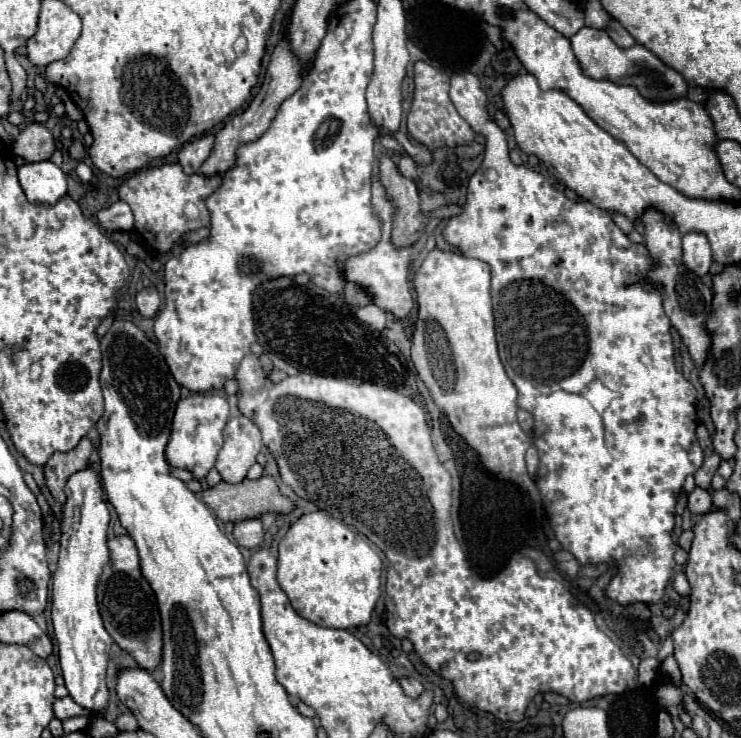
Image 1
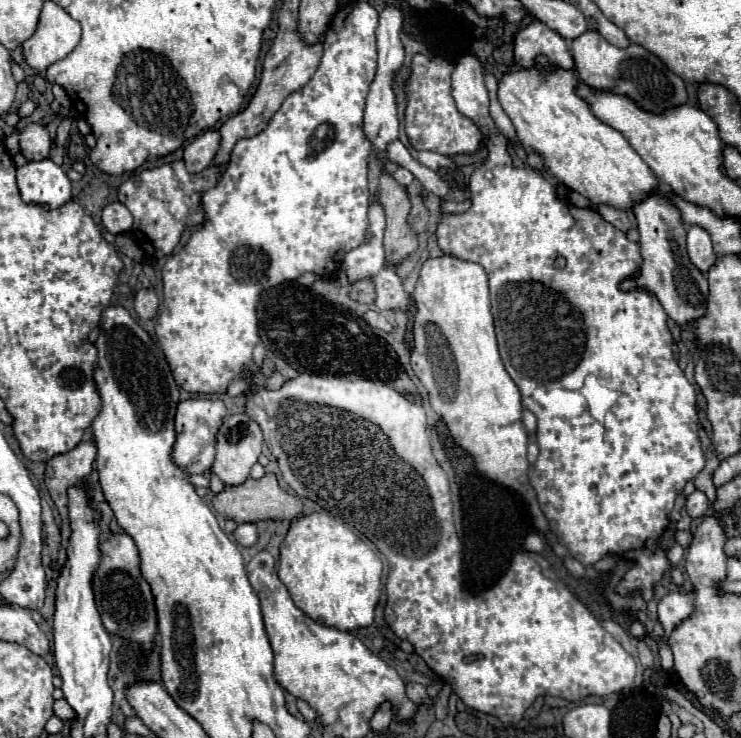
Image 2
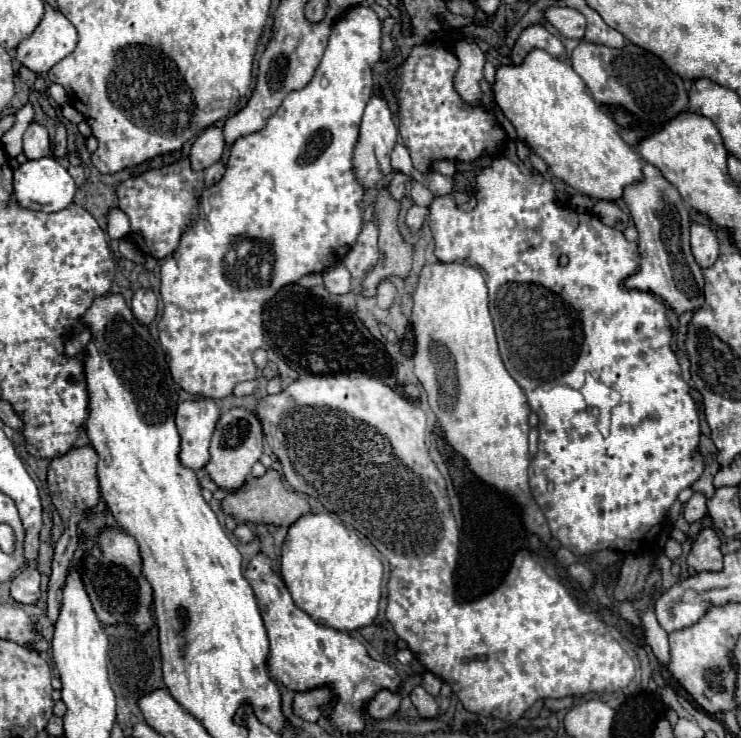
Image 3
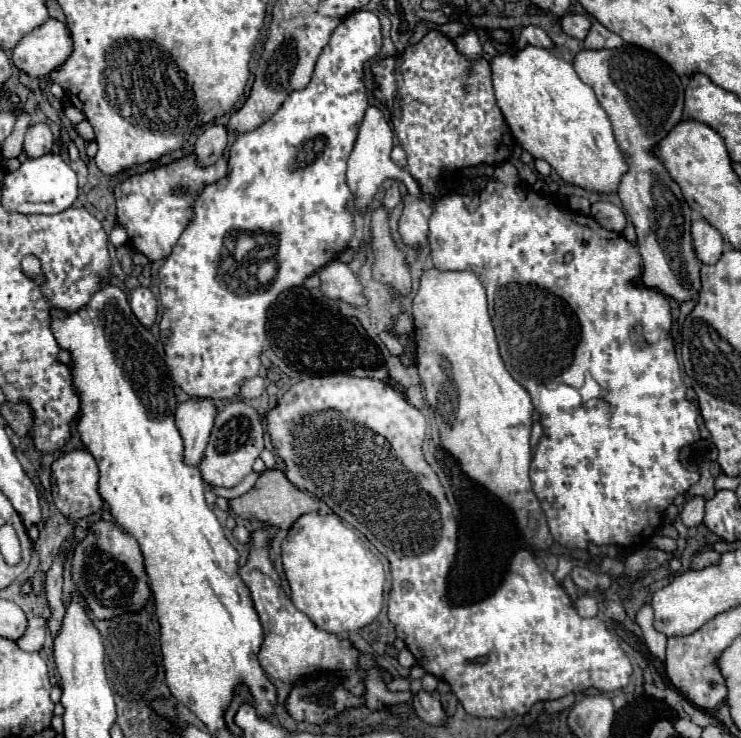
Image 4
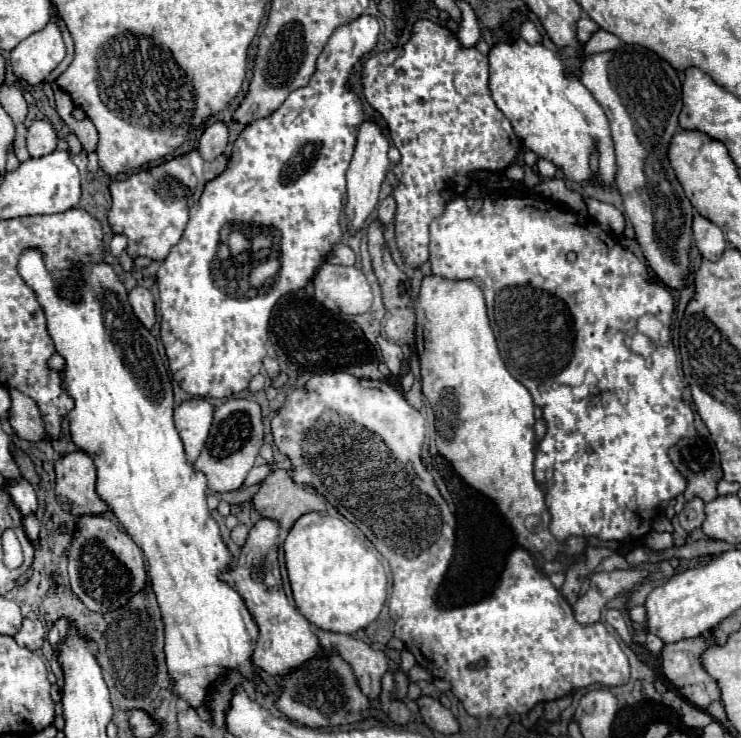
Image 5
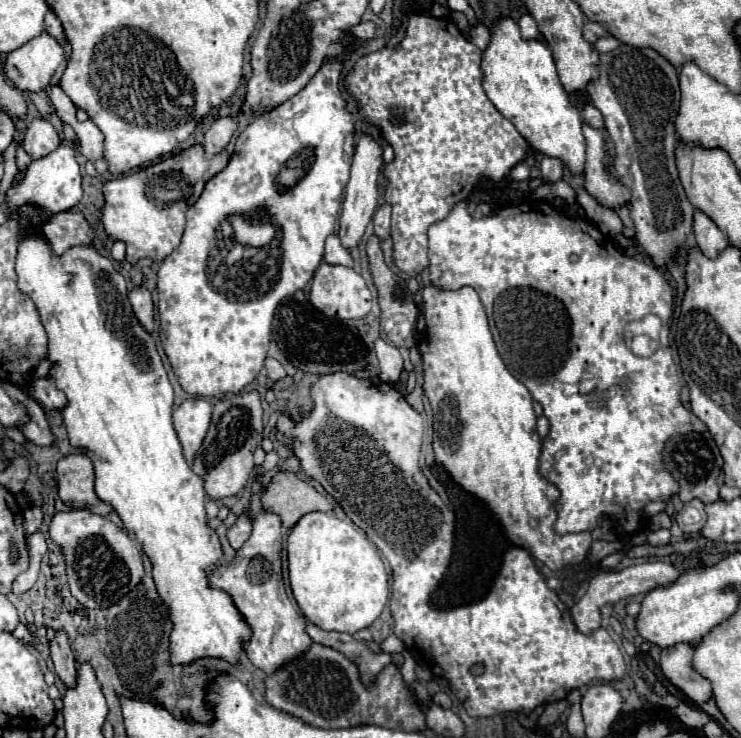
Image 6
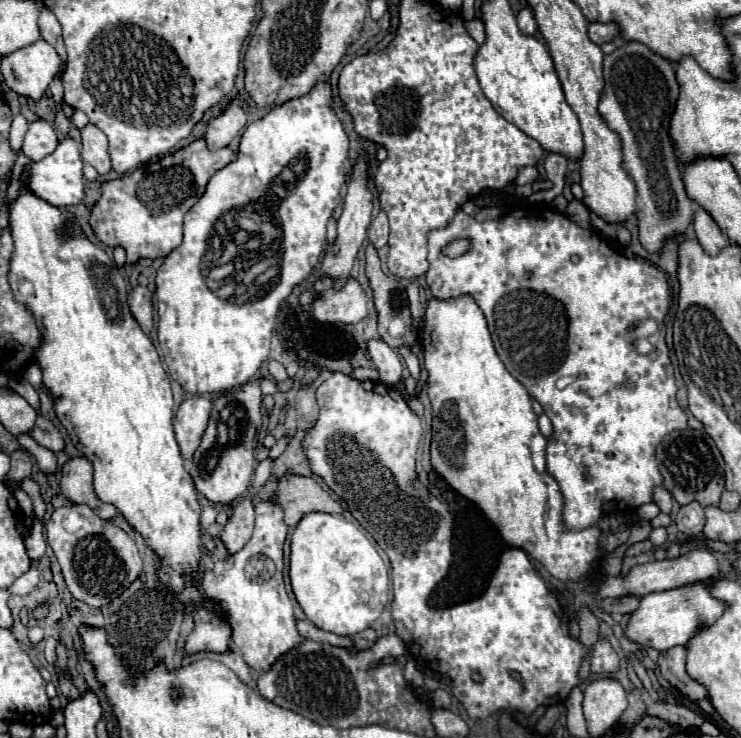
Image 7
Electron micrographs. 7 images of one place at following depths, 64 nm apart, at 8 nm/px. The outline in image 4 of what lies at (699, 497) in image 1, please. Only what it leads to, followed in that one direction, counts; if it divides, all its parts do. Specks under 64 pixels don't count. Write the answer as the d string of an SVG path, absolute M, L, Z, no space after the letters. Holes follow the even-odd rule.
M692 498L684 504L684 508L680 512L680 518L682 518L682 524L686 528L694 528L694 526L700 526L703 523L705 501L702 498Z

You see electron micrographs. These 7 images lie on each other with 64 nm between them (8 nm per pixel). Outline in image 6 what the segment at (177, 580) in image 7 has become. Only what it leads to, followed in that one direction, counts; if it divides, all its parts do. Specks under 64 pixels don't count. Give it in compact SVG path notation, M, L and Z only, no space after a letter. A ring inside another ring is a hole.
M24 204L24 206L20 206L18 208L18 212L16 212L16 218L18 218L18 224L20 224L20 240L18 240L18 254L16 254L16 274L18 274L18 290L22 290L24 294L28 294L30 298L32 298L32 302L36 304L36 308L38 308L38 314L40 314L40 318L44 320L44 328L46 328L46 332L48 332L48 356L46 356L46 360L52 364L52 368L50 368L50 372L48 372L48 378L52 378L54 382L56 382L56 388L58 390L62 390L64 394L66 394L66 398L68 398L68 402L66 402L66 406L60 410L60 414L62 414L62 420L64 420L64 426L66 426L66 430L68 430L68 438L70 438L70 444L72 446L76 446L76 448L82 448L82 450L86 450L86 452L94 452L94 454L88 454L88 458L92 460L92 464L94 464L94 470L96 470L96 496L102 500L102 502L106 502L106 504L110 504L118 514L120 514L120 518L122 518L122 522L124 522L124 526L126 526L126 530L130 530L130 532L134 532L136 534L136 540L142 544L142 550L150 556L150 562L152 562L152 574L154 574L154 582L156 582L156 586L158 586L158 594L162 596L162 600L170 606L170 618L172 618L172 622L174 622L174 630L172 630L172 634L170 634L170 654L172 654L172 662L174 664L190 664L192 660L196 660L196 658L204 658L204 656L212 656L212 658L224 658L224 660L228 660L230 664L236 664L236 660L238 660L238 652L240 652L240 648L242 648L242 640L246 640L248 636L250 636L250 628L248 628L248 624L244 622L244 618L240 616L240 612L236 610L236 606L232 604L232 598L226 594L226 592L222 592L222 590L214 590L214 588L210 588L208 586L208 578L206 578L206 568L208 568L208 564L216 564L218 560L220 560L220 556L222 556L222 548L220 548L220 542L218 542L218 536L216 536L216 532L206 524L206 512L204 512L204 498L206 498L206 492L204 492L204 486L202 486L202 478L198 478L192 470L190 470L190 466L186 464L186 460L184 460L184 456L182 456L182 448L180 448L180 442L178 442L178 436L176 436L176 432L174 432L174 426L172 426L172 406L174 406L174 394L172 394L172 384L170 384L170 380L168 380L168 374L166 374L166 370L164 370L164 366L162 366L162 360L160 360L160 356L158 356L158 352L156 352L156 344L154 344L154 340L152 340L152 336L140 326L140 322L136 320L136 316L134 316L134 320L132 320L132 308L130 308L130 302L128 302L128 290L126 290L126 280L124 280L124 276L120 274L120 272L116 272L114 270L114 264L112 264L112 260L110 258L106 258L106 256L102 256L100 252L96 252L94 250L94 246L74 246L69 250L66 250L62 256L56 256L54 252L52 252L52 246L50 246L50 242L48 242L48 238L44 238L44 234L40 232L40 228L44 226L44 222L50 218L50 214L46 212L46 210L42 210L40 206L36 206L36 204Z

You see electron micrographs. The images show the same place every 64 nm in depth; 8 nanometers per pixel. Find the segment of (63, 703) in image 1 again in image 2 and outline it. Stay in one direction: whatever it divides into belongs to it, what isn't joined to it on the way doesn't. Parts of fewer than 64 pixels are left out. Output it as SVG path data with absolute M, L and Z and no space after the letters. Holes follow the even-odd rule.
M56 700L56 702L54 702L54 715L62 718L64 722L74 718L74 712L72 712L72 708L68 706L66 700Z

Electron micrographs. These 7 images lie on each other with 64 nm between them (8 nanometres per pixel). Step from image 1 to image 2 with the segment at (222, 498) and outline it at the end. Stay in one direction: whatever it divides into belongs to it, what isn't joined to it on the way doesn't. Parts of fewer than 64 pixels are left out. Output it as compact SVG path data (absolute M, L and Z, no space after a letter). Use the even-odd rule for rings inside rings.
M266 474L260 480L248 478L244 484L238 486L226 486L222 494L214 496L214 508L220 512L224 518L232 518L236 524L242 522L260 522L260 520L294 520L296 516L302 514L304 502L298 496L288 494L286 490L280 488L276 474Z

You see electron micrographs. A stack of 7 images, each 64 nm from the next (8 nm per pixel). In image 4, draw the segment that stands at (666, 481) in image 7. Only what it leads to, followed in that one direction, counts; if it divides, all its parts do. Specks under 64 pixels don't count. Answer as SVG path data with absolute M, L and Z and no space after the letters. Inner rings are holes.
M698 440L694 444L688 444L684 446L684 450L680 450L680 462L684 462L686 468L700 472L700 480L688 488L686 496L688 498L702 496L710 500L716 494L714 480L722 474L716 446L710 440Z

